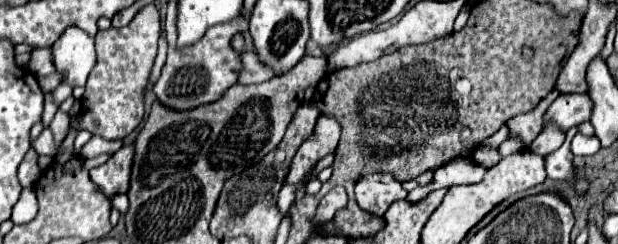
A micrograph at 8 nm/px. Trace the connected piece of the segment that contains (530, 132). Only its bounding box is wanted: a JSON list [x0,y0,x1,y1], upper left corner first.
[508,89,558,147]

